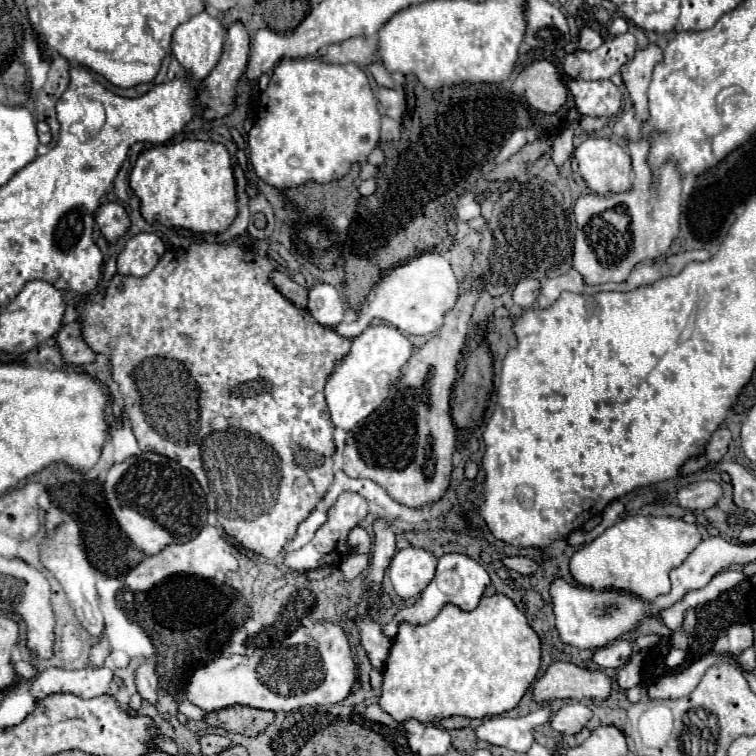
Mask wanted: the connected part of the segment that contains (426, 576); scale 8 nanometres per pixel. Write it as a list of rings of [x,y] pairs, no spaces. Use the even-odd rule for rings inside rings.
[[[418,547],[400,549],[390,563],[390,579],[398,597],[408,599],[420,595],[432,581],[438,559]]]

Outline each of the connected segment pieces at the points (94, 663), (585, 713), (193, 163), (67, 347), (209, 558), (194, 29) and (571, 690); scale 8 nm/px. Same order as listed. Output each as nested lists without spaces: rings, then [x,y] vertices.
[[[102,635],[100,641],[98,641],[98,645],[94,645],[94,647],[90,649],[88,665],[90,665],[90,667],[102,667],[102,665],[106,663],[108,655],[110,655],[110,645],[108,645],[108,639]]]
[[[570,703],[570,705],[564,705],[560,711],[556,711],[556,715],[550,721],[550,727],[562,737],[572,737],[578,731],[582,731],[590,715],[592,715],[590,709],[584,707],[582,703]]]
[[[186,139],[174,145],[156,145],[138,157],[130,187],[140,197],[140,211],[148,223],[160,221],[192,233],[224,233],[238,215],[230,155],[222,143]]]
[[[72,321],[62,327],[62,331],[58,335],[58,347],[62,351],[64,361],[72,363],[72,365],[86,365],[96,359],[96,353],[82,339],[82,323],[80,321]]]
[[[206,525],[198,537],[194,537],[188,543],[182,545],[168,545],[166,549],[162,549],[158,555],[146,557],[140,565],[136,565],[124,579],[122,579],[122,587],[130,593],[136,591],[150,591],[154,585],[162,583],[166,577],[170,575],[178,575],[178,573],[188,573],[188,575],[196,575],[202,579],[212,579],[218,571],[238,571],[238,561],[232,555],[232,545],[224,539],[224,531],[220,527],[210,527]]]
[[[198,13],[174,31],[172,55],[190,73],[194,81],[202,81],[216,67],[226,29],[210,13]]]
[[[556,661],[548,667],[542,679],[534,683],[534,699],[548,703],[556,699],[598,699],[604,701],[612,693],[612,679],[596,669],[588,671],[566,661]]]

